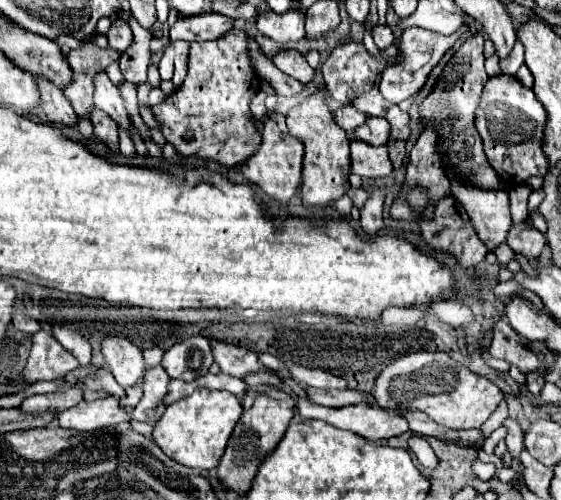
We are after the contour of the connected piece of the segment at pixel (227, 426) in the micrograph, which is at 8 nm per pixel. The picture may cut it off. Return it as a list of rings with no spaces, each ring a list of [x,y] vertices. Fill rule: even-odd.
[[[196,388],[190,396],[168,404],[166,412],[154,426],[154,442],[162,448],[162,452],[174,458],[178,464],[196,468],[200,472],[210,472],[218,466],[226,442],[242,416],[242,402],[226,392],[226,390],[210,390],[210,388]]]

